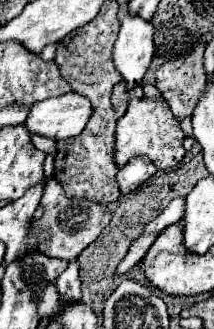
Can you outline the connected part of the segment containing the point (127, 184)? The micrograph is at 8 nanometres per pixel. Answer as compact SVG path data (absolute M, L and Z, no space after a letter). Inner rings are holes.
M137 156L131 158L117 174L117 182L121 188L121 194L129 194L135 188L139 188L143 182L147 182L157 172L155 164L151 164L147 158Z

